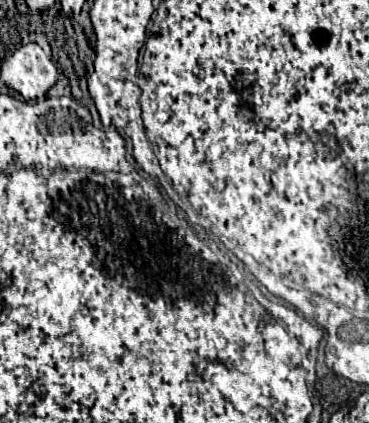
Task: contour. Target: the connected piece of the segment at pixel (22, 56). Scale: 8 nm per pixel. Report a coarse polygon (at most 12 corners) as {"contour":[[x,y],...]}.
{"contour":[[37,44],[3,60],[1,80],[25,100],[57,82]]}

